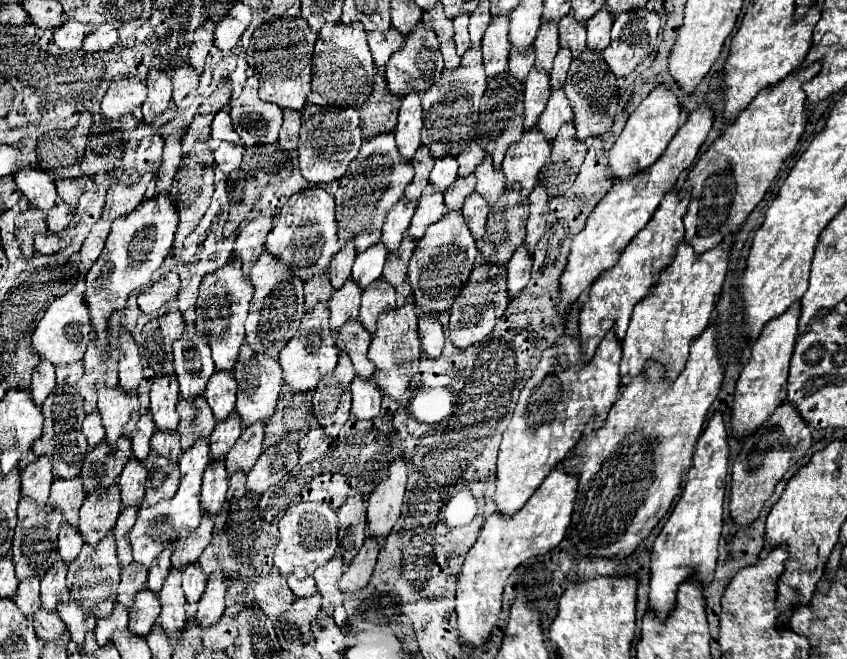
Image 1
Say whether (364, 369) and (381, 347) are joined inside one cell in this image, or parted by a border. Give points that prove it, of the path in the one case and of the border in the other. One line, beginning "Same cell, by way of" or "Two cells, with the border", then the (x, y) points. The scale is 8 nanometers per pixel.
Two cells, with the border (371, 381), (375, 372), (375, 366), (373, 365), (373, 362), (370, 362), (370, 360), (368, 360), (367, 353), (368, 348), (371, 344), (372, 335)

